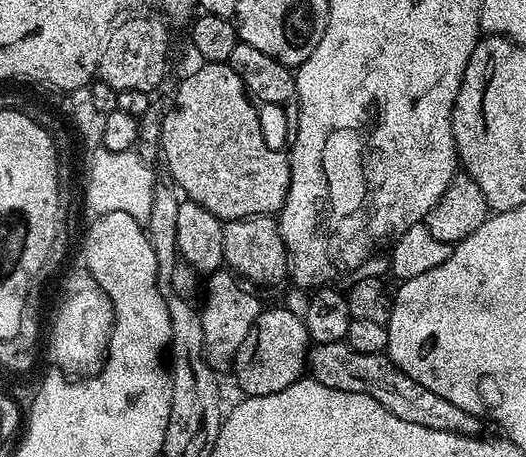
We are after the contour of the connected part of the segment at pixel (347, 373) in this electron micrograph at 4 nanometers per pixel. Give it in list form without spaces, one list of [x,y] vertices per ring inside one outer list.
[[[346,341],[312,345],[309,350],[309,374],[314,381],[325,384],[325,388],[369,396],[377,400],[377,404],[389,408],[393,416],[401,416],[401,420],[409,420],[409,424],[421,424],[421,428],[437,428],[437,432],[475,436],[485,426],[484,419],[465,412],[465,408],[457,408],[457,404],[425,388],[425,384],[417,384],[413,376],[405,376],[405,372],[401,372],[401,368],[397,368],[397,364],[393,364],[386,353],[357,352]]]

